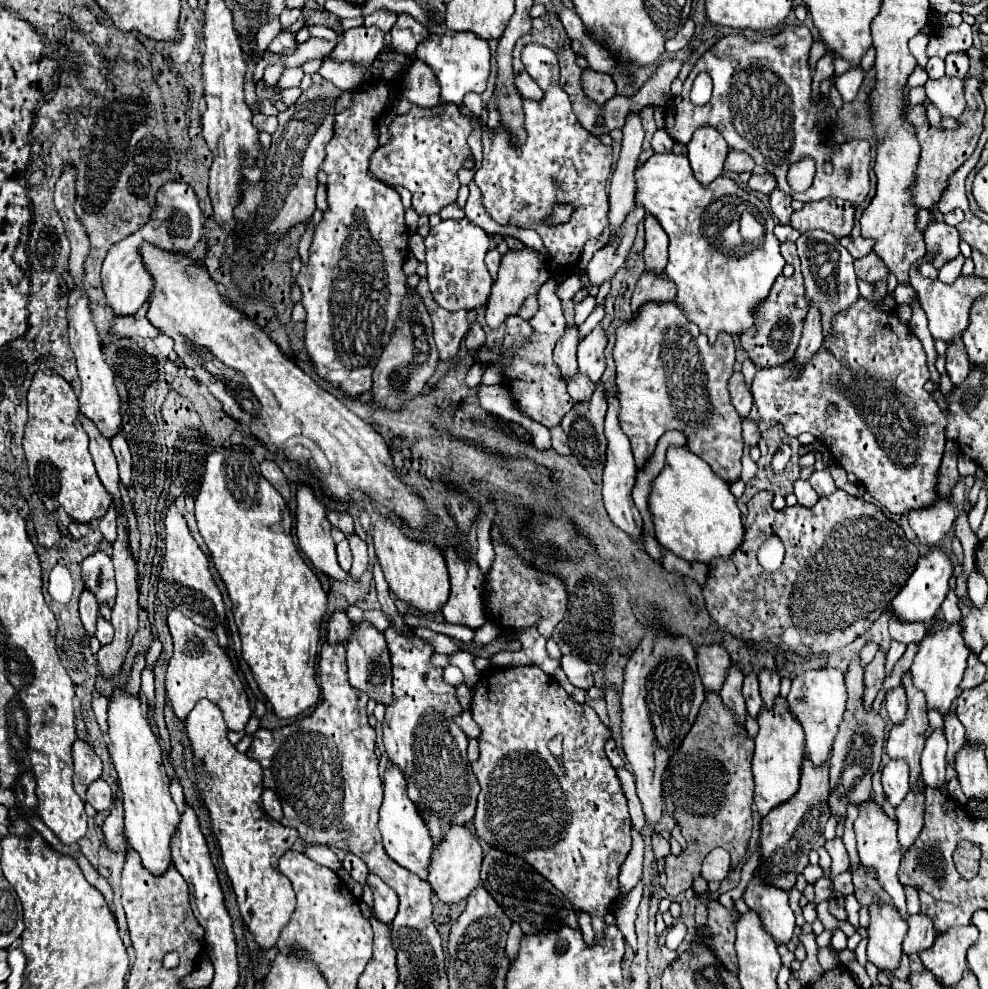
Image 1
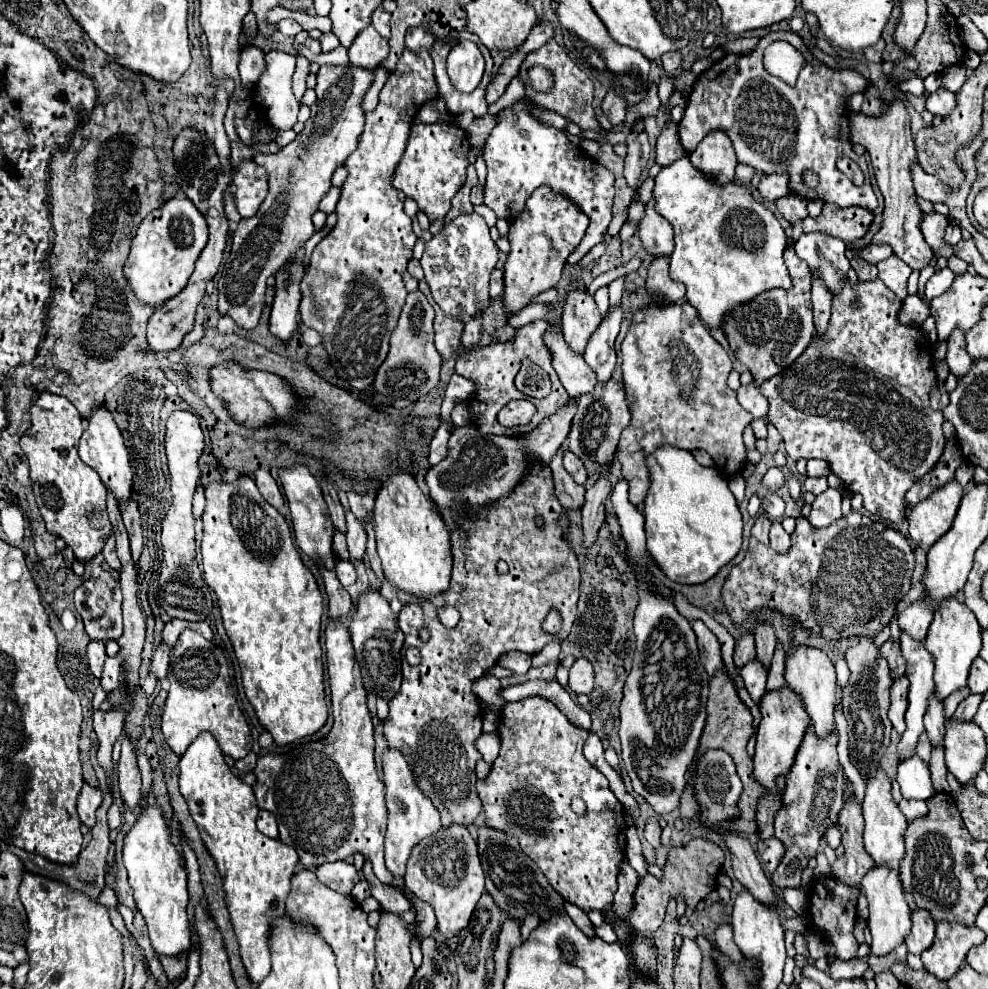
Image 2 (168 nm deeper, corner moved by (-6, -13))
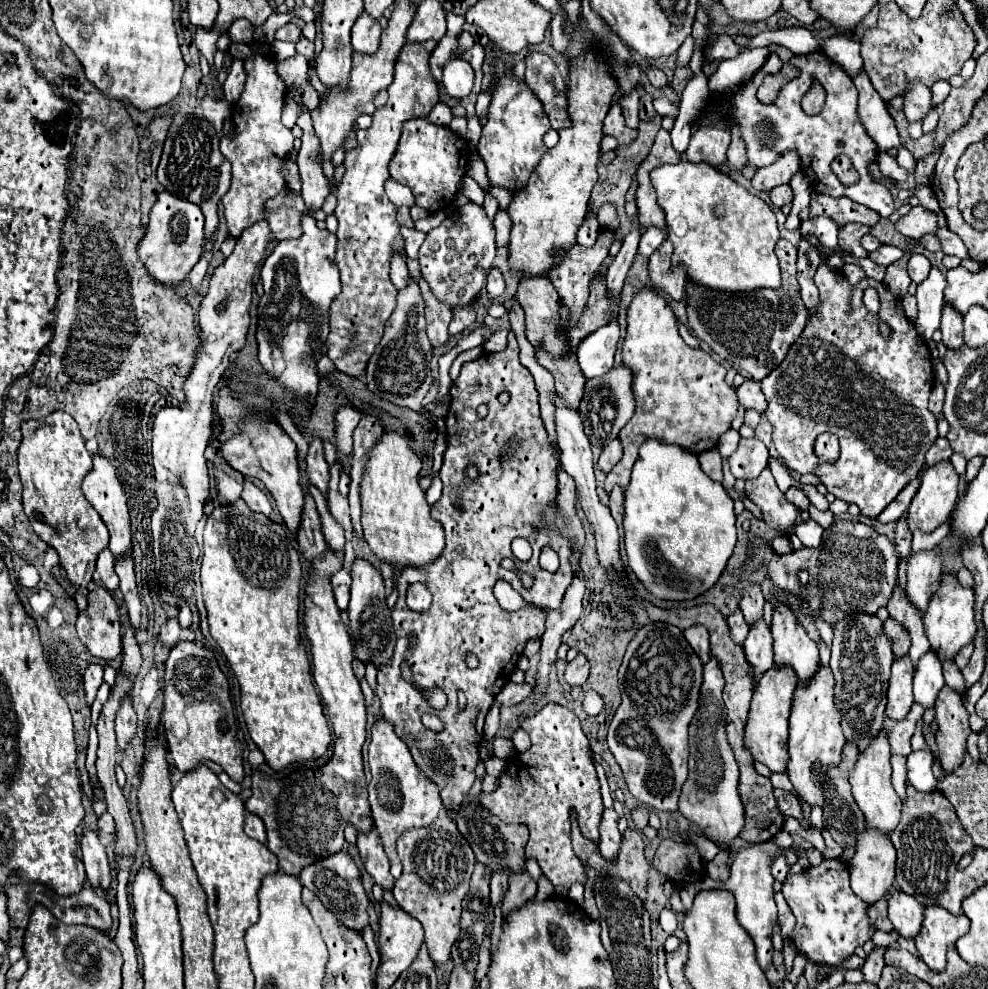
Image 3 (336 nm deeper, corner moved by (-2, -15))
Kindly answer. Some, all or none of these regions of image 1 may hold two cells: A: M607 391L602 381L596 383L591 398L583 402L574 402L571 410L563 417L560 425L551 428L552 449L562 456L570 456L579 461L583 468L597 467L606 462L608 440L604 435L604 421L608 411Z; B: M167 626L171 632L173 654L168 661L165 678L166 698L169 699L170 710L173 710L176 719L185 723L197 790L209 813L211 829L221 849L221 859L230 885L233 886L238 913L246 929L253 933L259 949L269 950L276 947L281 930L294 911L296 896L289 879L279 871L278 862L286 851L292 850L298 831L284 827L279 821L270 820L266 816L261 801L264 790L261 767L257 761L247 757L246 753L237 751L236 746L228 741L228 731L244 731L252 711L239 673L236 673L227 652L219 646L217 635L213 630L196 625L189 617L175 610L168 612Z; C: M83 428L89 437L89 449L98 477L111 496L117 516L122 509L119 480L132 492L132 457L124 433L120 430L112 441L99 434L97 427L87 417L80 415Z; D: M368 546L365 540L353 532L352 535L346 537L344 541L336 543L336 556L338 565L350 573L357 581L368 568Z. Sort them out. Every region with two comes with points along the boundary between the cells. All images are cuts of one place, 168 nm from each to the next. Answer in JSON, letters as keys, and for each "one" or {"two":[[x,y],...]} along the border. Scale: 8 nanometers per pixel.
{"A":{"two":[[560,425],[567,438],[567,446],[572,453]]},"B":{"two":[[183,720],[201,699],[207,699],[220,710],[221,718],[229,730]]},"C":{"two":[[110,441],[115,460],[119,479]]},"D":{"two":[[346,538],[351,554],[350,572]]}}

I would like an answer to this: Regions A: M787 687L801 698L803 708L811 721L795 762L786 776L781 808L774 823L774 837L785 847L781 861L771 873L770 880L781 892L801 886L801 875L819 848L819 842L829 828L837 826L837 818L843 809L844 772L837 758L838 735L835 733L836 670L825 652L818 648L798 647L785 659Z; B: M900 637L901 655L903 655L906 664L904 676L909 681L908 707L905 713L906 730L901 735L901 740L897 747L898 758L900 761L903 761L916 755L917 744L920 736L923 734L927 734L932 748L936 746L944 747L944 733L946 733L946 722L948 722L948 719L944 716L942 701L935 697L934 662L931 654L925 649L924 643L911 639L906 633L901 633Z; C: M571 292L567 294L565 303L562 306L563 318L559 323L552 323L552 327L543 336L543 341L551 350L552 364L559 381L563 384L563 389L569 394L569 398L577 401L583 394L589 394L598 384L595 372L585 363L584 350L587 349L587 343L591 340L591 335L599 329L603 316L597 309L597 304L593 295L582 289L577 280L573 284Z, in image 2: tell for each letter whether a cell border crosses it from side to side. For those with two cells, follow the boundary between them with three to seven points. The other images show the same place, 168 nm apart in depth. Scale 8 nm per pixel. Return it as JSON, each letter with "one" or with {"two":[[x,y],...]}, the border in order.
{"A":{"two":[[811,726],[813,732],[819,737],[834,732]]},"B":{"two":[[934,693],[928,700],[923,716],[926,733]]},"C":{"two":[[559,322],[560,332],[566,345],[583,355]]}}

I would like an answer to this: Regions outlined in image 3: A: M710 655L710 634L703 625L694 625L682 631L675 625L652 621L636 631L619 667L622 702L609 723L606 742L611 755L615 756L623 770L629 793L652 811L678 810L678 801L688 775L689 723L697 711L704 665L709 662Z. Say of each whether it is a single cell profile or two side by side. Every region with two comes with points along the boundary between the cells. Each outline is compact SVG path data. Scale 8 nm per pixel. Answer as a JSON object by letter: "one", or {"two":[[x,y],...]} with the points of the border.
{"A":{"two":[[682,631],[682,636],[704,664]]}}

